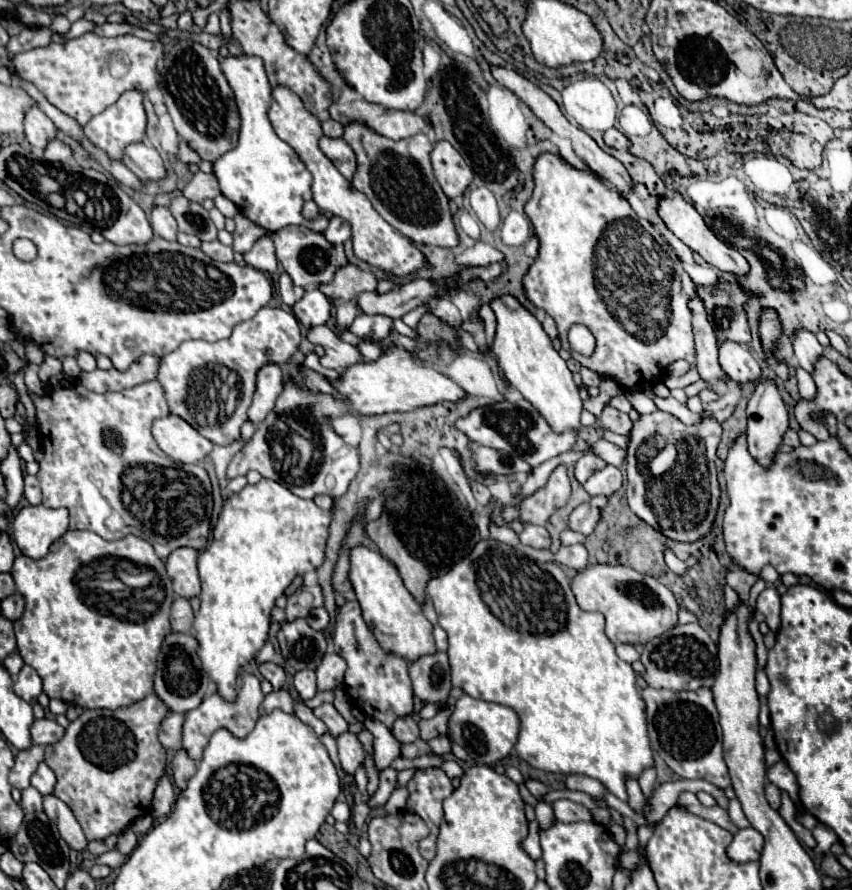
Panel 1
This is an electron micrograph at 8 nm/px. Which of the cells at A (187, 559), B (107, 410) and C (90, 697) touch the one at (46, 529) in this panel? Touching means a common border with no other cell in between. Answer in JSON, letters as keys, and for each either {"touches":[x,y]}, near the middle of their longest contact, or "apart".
{"A":"apart","B":{"touches":[58,508]},"C":{"touches":[48,548]}}

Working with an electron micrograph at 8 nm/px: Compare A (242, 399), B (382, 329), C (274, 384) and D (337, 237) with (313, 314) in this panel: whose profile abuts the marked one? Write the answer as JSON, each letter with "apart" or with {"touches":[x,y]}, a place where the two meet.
{"A":{"touches":[296,318]},"B":"apart","C":"apart","D":"apart"}

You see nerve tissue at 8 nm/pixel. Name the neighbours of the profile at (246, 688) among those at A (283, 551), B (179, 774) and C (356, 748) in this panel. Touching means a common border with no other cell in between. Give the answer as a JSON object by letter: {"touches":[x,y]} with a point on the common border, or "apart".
{"A":{"touches":[236,691]},"B":{"touches":[189,756]},"C":"apart"}

